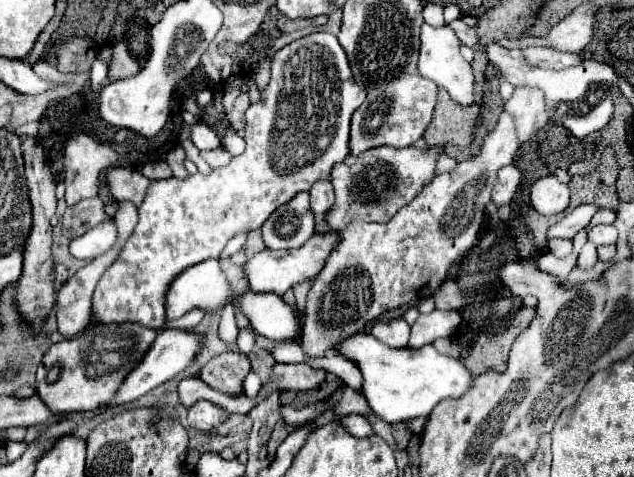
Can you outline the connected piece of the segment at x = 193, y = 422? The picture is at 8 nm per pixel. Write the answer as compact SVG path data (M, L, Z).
M197 401L189 407L189 425L197 431L213 431L213 427L225 421L227 415L227 411L213 405L211 401Z

